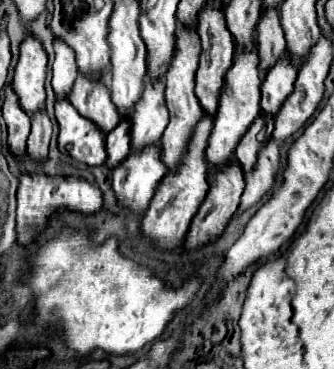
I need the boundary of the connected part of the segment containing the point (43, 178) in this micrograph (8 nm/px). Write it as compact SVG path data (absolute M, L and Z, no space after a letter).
M20 174L18 184L18 218L16 232L18 242L28 244L34 240L34 234L42 230L48 216L58 208L68 208L76 212L96 212L102 208L102 192L96 184L86 182L78 176L46 176L46 174Z

